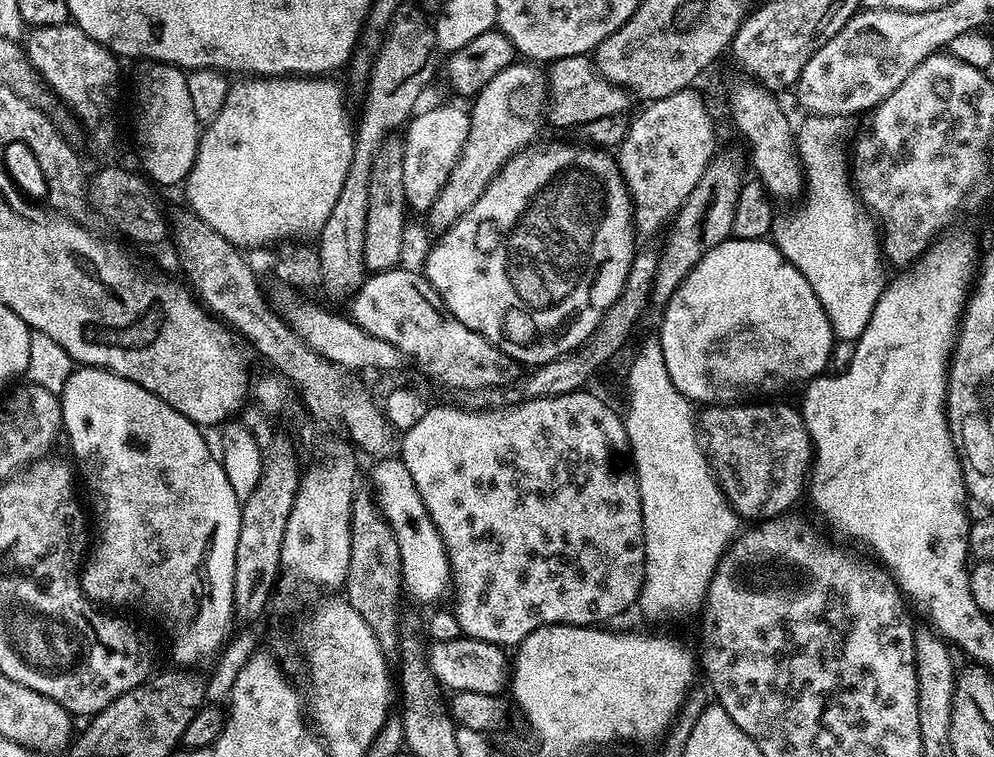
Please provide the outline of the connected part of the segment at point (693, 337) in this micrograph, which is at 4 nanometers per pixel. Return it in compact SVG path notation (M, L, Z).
M727 239L716 252L701 255L663 305L658 347L665 362L664 373L676 391L693 402L735 401L736 392L762 383L767 376L807 382L825 369L832 356L832 327L808 279L767 239Z

